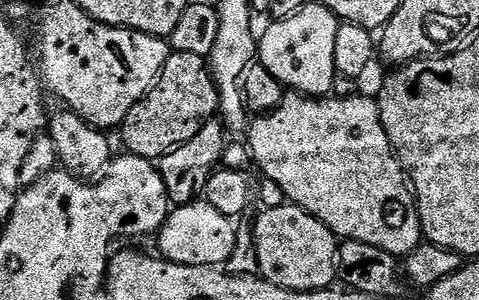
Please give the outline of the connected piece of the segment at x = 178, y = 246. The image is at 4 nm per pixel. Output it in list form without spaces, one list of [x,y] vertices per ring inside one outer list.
[[[198,198],[188,204],[177,205],[166,217],[165,223],[159,228],[158,239],[159,255],[176,265],[200,266],[201,268],[224,266],[232,256],[232,251],[239,242],[239,235],[233,226],[231,217],[220,213],[211,203],[204,198]]]

